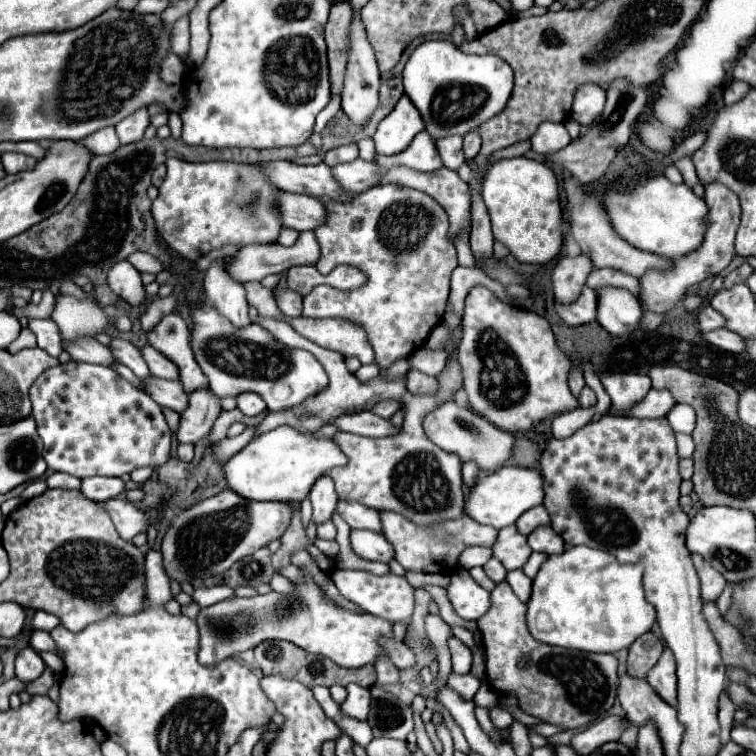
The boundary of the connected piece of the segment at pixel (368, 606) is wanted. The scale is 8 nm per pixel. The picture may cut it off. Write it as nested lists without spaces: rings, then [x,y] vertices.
[[[334,571],[332,573],[332,581],[336,583],[338,591],[352,603],[356,603],[358,607],[362,607],[366,613],[382,617],[390,623],[404,623],[406,629],[410,629],[410,621],[412,621],[412,607],[414,607],[414,589],[408,585],[408,581],[404,577],[396,577],[396,575],[372,575],[368,571]]]

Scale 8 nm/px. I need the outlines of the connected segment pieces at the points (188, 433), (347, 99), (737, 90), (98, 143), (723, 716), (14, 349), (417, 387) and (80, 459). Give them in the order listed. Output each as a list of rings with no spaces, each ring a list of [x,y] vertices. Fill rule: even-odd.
[[[208,387],[196,389],[190,395],[188,409],[180,415],[178,441],[180,443],[194,443],[194,441],[202,439],[212,429],[220,411],[222,411],[220,399],[214,397],[214,393]]]
[[[354,9],[354,25],[350,25],[350,61],[346,63],[346,81],[342,89],[342,109],[356,125],[364,125],[378,105],[378,85],[380,71],[374,57],[374,49],[366,37],[366,27],[362,25],[360,9]]]
[[[730,81],[730,85],[724,91],[724,105],[732,105],[740,101],[750,91],[750,85],[744,81]]]
[[[114,127],[100,129],[98,133],[92,133],[90,137],[86,137],[86,141],[78,141],[78,143],[82,147],[86,147],[92,155],[108,155],[108,153],[114,153],[114,149],[120,147],[120,141],[118,141]]]
[[[724,689],[720,693],[720,701],[718,701],[718,721],[720,721],[720,745],[726,745],[726,741],[730,741],[730,731],[734,727],[734,713],[736,713],[736,705],[734,701],[730,701],[728,691]]]
[[[24,327],[21,329],[19,337],[9,345],[7,350],[11,353],[17,353],[24,348],[32,348],[35,346],[37,346],[35,335],[28,327]]]
[[[412,369],[406,373],[406,387],[412,393],[430,393],[436,389],[436,379]]]
[[[70,361],[70,363],[60,363],[58,367],[52,367],[52,369],[46,369],[32,385],[30,389],[30,401],[32,401],[32,417],[36,419],[36,425],[38,425],[38,435],[44,443],[44,461],[48,465],[48,469],[52,471],[64,471],[64,473],[70,473],[74,477],[90,477],[90,475],[102,475],[102,477],[122,477],[122,475],[128,475],[132,473],[134,469],[138,467],[152,467],[152,469],[158,469],[162,467],[168,459],[170,459],[170,441],[172,441],[172,433],[166,425],[166,419],[162,415],[162,409],[160,405],[146,393],[138,391],[132,383],[128,383],[124,377],[120,377],[112,367],[102,367],[102,365],[86,365],[86,363],[76,363],[76,361]]]

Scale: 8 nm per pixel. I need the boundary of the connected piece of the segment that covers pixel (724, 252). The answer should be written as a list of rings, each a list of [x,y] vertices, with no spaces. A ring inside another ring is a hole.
[[[714,181],[710,185],[704,185],[704,201],[710,207],[710,213],[708,213],[710,227],[706,231],[704,243],[694,253],[676,259],[672,271],[668,271],[668,273],[648,271],[640,279],[640,287],[642,287],[640,303],[642,303],[642,309],[666,315],[676,305],[676,301],[686,293],[688,287],[692,287],[696,283],[702,283],[704,279],[722,273],[730,265],[730,261],[734,257],[734,235],[736,235],[738,221],[740,221],[740,201],[738,201],[738,195],[734,191],[730,191],[730,189],[726,189],[726,185]]]

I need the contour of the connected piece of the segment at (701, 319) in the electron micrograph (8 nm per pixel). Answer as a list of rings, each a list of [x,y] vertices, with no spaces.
[[[706,305],[706,307],[702,307],[700,309],[700,313],[698,313],[698,327],[700,327],[700,331],[714,331],[714,329],[722,329],[722,327],[726,327],[726,319],[716,311],[716,309],[712,309],[710,305]]]

